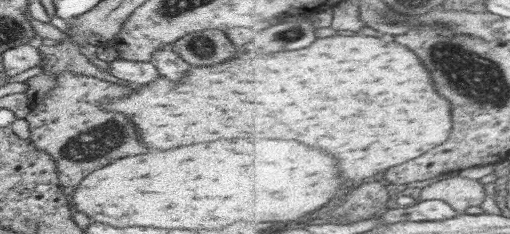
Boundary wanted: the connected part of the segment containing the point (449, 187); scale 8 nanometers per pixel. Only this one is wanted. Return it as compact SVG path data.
M459 175L432 183L417 193L422 201L438 199L448 202L458 215L462 215L470 206L480 206L487 195L486 184Z

